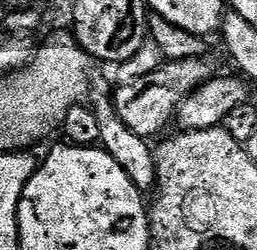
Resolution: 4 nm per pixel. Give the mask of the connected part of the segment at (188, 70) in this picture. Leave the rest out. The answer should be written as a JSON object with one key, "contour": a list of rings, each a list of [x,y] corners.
{"contour":[[[197,57],[165,62],[149,76],[134,80],[131,84],[122,83],[115,92],[117,112],[121,120],[139,136],[153,138],[159,135],[172,120],[174,123],[184,101],[197,88],[214,79],[215,72],[207,61],[208,59]]]}

